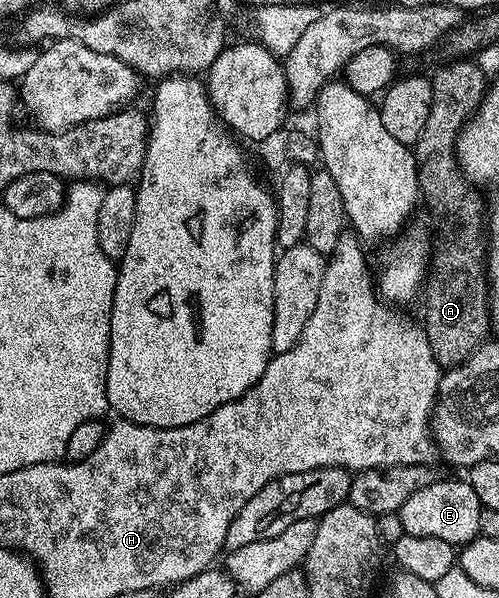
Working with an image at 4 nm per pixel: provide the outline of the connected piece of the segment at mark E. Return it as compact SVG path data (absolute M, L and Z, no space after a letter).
M442 477L436 482L427 484L427 488L419 488L404 502L399 512L403 520L406 534L411 536L435 536L439 540L447 540L455 548L462 548L475 541L481 534L482 505L479 496L475 496L475 488L467 480L461 482L457 478Z

